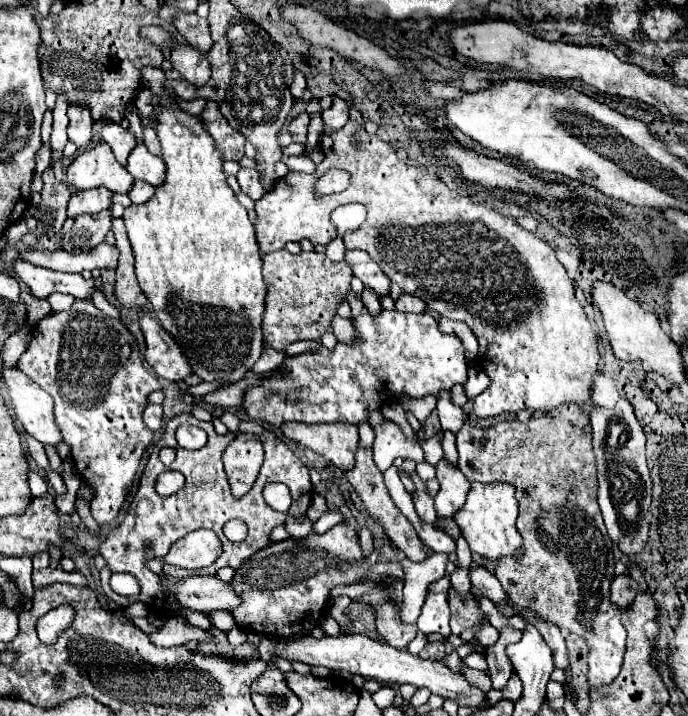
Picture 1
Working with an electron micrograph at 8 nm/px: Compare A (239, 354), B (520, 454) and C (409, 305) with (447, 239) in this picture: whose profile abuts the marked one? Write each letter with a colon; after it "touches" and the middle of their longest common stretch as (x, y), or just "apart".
A: touches (256, 240)
B: touches (561, 405)
C: touches (416, 297)

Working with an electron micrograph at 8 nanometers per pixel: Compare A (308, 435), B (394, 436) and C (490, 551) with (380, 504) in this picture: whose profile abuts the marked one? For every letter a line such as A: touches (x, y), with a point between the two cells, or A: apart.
A: touches (354, 459)
B: touches (374, 461)
C: apart

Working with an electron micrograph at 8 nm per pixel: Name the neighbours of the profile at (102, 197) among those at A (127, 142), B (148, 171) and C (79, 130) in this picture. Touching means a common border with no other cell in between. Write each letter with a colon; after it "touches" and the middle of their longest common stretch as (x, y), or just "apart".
A: apart
B: apart
C: apart

